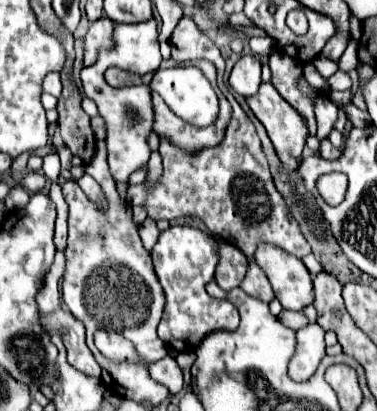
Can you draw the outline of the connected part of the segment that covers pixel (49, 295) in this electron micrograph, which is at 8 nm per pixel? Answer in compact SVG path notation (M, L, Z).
M57 252L51 270L47 270L43 278L43 286L39 290L39 298L37 298L39 312L49 314L55 308L59 308L59 280L62 279L63 272L65 272L65 256L63 252Z

